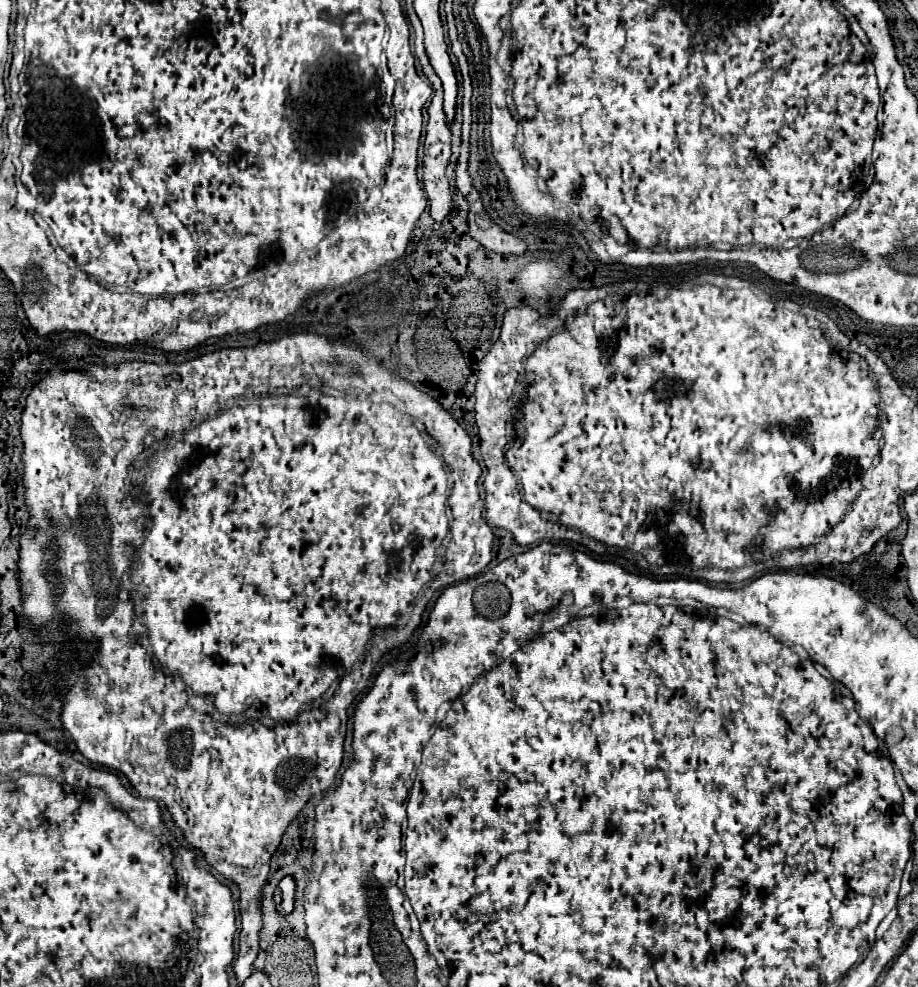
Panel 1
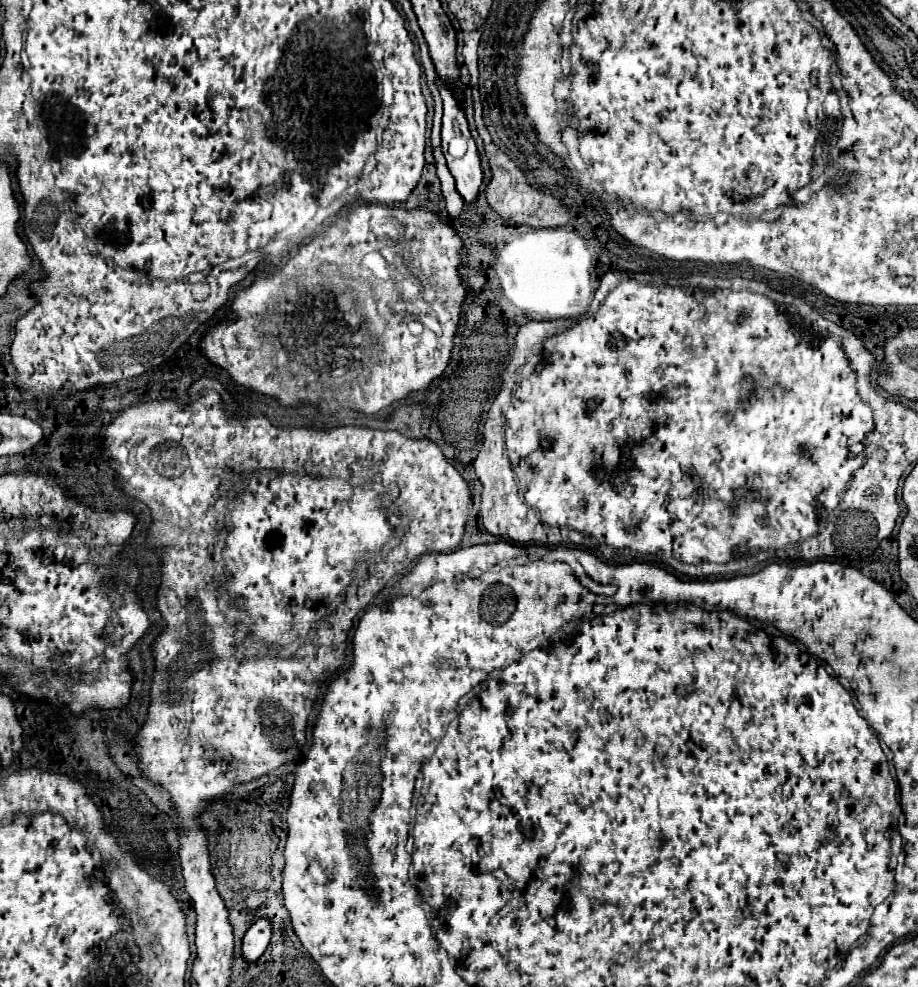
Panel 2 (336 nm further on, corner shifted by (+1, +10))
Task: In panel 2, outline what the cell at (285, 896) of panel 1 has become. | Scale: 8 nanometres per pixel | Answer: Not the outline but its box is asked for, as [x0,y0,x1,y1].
[242,918,270,964]

